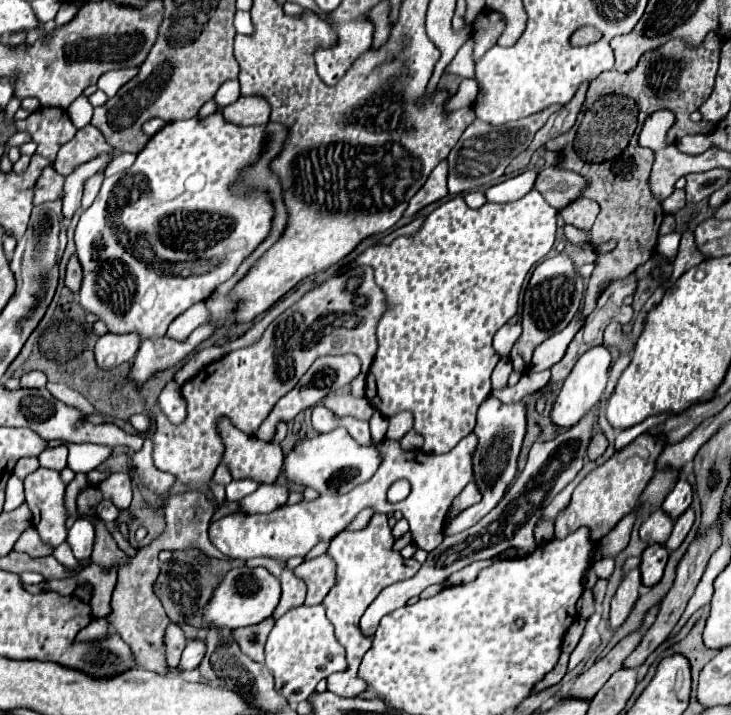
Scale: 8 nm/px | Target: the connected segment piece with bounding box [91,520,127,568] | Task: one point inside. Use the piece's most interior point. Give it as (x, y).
(105, 552)

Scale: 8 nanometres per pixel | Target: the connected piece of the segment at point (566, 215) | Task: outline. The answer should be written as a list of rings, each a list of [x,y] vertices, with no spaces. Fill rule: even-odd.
[[[579,198],[567,208],[563,208],[559,213],[563,216],[565,224],[573,224],[575,228],[588,231],[595,222],[600,211],[600,206],[595,200],[589,198]]]

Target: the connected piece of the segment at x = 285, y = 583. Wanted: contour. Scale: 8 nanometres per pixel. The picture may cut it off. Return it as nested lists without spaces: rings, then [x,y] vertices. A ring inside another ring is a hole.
[[[254,558],[248,560],[246,565],[249,568],[262,566],[263,568],[267,568],[273,576],[279,578],[281,588],[283,588],[283,594],[281,594],[281,602],[279,602],[279,606],[275,610],[275,618],[283,616],[287,610],[291,610],[295,606],[301,606],[305,602],[305,592],[307,592],[305,582],[301,578],[297,578],[293,574],[293,570],[287,568],[285,562],[269,560],[269,558]]]

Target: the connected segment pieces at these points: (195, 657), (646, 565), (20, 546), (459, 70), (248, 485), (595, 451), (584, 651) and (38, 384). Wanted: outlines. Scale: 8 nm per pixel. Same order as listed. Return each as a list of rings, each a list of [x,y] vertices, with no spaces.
[[[189,640],[187,648],[183,650],[179,670],[195,670],[205,656],[205,642],[203,640]]]
[[[653,544],[643,552],[639,568],[641,568],[641,578],[645,586],[655,586],[661,580],[667,558],[669,558],[669,552],[661,544]]]
[[[31,526],[17,540],[15,552],[25,552],[25,554],[29,554],[33,558],[39,558],[39,556],[49,556],[53,552],[53,546],[51,544],[45,544],[41,540],[39,532],[37,532],[34,526]]]
[[[467,40],[467,42],[459,48],[454,59],[447,66],[447,72],[460,75],[463,78],[476,79],[475,63],[472,56],[473,44],[475,44],[473,40]]]
[[[233,480],[233,482],[229,484],[229,500],[231,500],[231,502],[239,502],[239,500],[243,500],[247,494],[255,492],[257,488],[259,488],[259,484],[253,482],[253,480]]]
[[[597,432],[593,438],[591,438],[591,442],[589,442],[589,448],[587,448],[587,456],[589,456],[589,460],[597,460],[605,450],[607,450],[607,438],[605,438],[605,434],[603,432]]]
[[[597,608],[595,614],[587,620],[587,626],[585,626],[585,632],[583,632],[583,638],[581,638],[581,644],[577,644],[577,648],[569,656],[567,670],[573,670],[579,662],[583,662],[589,654],[593,654],[597,650],[597,646],[601,644],[599,630],[597,630],[599,620],[601,620],[601,608]]]
[[[29,372],[21,376],[21,388],[45,388],[47,376],[43,372]]]

